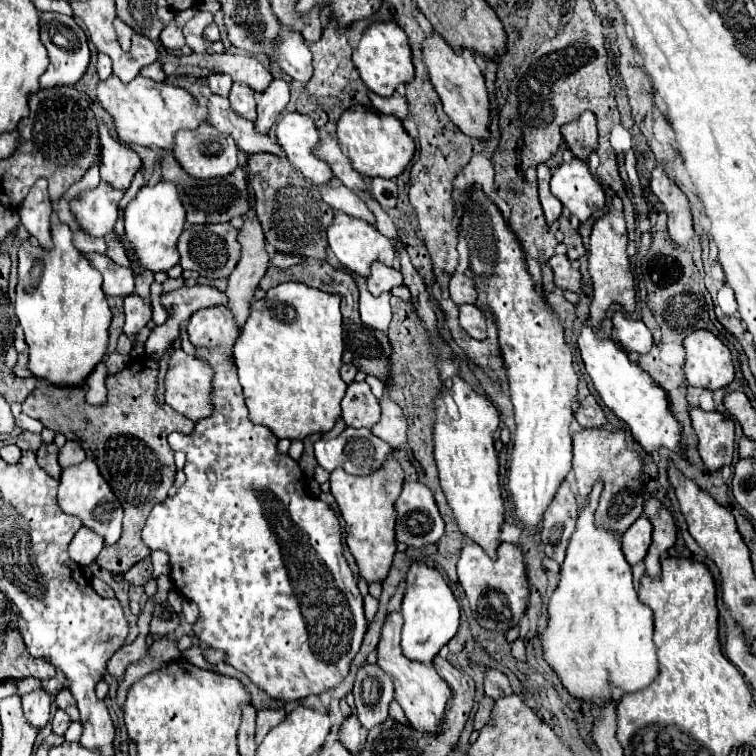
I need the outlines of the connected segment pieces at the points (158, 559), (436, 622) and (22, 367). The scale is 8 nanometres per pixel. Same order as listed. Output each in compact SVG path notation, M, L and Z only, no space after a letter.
M156 550L152 554L152 564L154 564L154 578L170 573L170 558L164 550Z
M416 562L410 566L406 576L406 594L402 600L402 648L410 660L432 664L434 656L446 646L458 630L460 622L460 606L444 582L442 574L436 568L428 568L424 562Z
M22 352L22 354L18 356L18 362L16 362L16 366L14 366L14 374L20 376L20 378L30 378L30 376L32 376L32 372L28 370L28 354L26 354L26 352Z

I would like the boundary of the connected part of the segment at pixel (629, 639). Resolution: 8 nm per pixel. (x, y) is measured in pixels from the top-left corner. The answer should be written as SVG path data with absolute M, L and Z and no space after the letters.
M602 480L592 484L590 494L582 502L576 518L576 532L570 538L566 560L560 570L560 584L554 590L548 604L548 628L542 636L544 656L554 672L560 676L566 690L586 702L606 704L610 698L620 698L616 694L636 692L646 688L658 676L656 648L652 642L652 610L644 608L632 584L632 568L622 554L622 544L616 532L598 526L594 512L598 508L598 498L602 492Z

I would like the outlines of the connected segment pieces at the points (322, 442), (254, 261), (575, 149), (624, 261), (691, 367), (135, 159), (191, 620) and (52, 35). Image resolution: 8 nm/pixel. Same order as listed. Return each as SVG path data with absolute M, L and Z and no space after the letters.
M346 428L336 438L320 438L314 444L314 454L318 464L328 472L342 466L346 472L362 476L384 464L390 446L378 440L368 428Z
M244 216L244 226L240 230L240 244L242 244L242 260L234 268L228 278L226 298L228 310L232 312L236 326L242 328L248 318L248 308L254 298L254 290L258 288L262 276L268 270L268 254L264 248L264 232L256 218Z
M584 112L578 120L564 124L560 132L576 158L588 160L590 152L596 150L598 132L596 132L596 116L592 112Z
M612 198L608 212L594 222L590 242L588 242L588 272L594 282L594 300L590 306L590 318L592 318L592 324L598 328L606 310L612 304L622 306L622 310L628 314L632 314L636 308L634 278L630 272L628 256L626 256L626 242L628 242L628 236L626 236L626 222L622 216L622 202L620 198Z
M708 330L692 332L684 338L686 380L692 386L718 390L734 380L730 350Z
M98 122L100 136L100 176L114 188L128 190L134 174L140 168L140 156L130 150L122 140L110 134L110 128L104 122Z
M185 599L182 605L182 615L186 622L193 625L199 617L199 609L193 601Z
M44 12L40 18L40 38L48 50L50 64L48 70L40 76L40 88L54 88L54 86L74 86L84 74L90 64L90 50L86 42L86 34L74 22L72 16Z

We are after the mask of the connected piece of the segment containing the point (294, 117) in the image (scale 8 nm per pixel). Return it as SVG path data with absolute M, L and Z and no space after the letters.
M298 112L286 114L276 126L276 138L290 164L304 178L314 184L326 184L332 178L330 166L312 154L312 148L318 142L318 130L308 116Z

